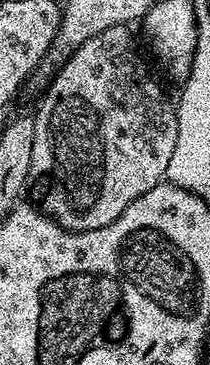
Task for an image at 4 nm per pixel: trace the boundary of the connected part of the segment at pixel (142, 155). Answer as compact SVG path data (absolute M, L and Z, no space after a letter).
M128 25L112 26L103 28L99 36L91 36L91 40L79 47L66 62L60 63L57 75L53 78L53 83L49 86L49 91L45 94L45 99L41 102L41 107L35 110L35 144L31 148L31 168L29 173L32 181L41 185L41 202L46 214L54 218L66 230L94 230L103 228L117 219L132 202L139 196L151 192L151 188L162 185L163 179L169 173L171 164L171 152L175 152L175 136L177 135L177 112L174 103L169 102L165 95L165 90L153 79L153 74L149 71L149 66L145 63L145 58L141 55L141 50L137 47L137 42L133 39L133 34Z

